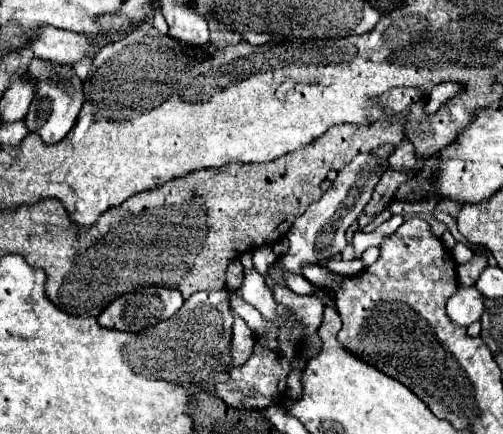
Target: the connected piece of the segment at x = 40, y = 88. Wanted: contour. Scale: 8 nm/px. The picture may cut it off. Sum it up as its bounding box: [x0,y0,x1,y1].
[24,58,84,144]

